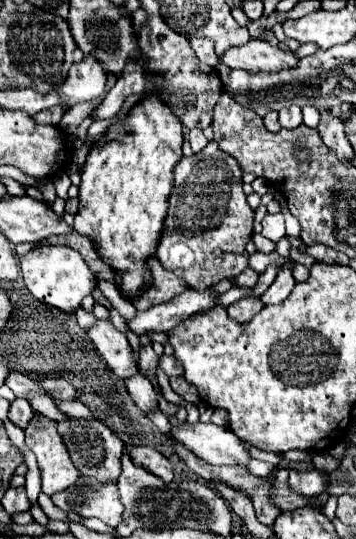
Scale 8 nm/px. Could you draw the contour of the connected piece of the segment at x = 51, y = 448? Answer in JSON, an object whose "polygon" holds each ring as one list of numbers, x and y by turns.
{"polygon":[[35,413,35,419,27,425,25,429,25,441,27,441,27,447,35,453,37,457,37,463,39,463,39,471,41,471,41,491,45,495,55,495,67,487,71,487,77,479,79,479,79,471,73,467,71,459,69,459,69,453,65,449,65,443,61,439,61,435,57,433,57,423]]}

